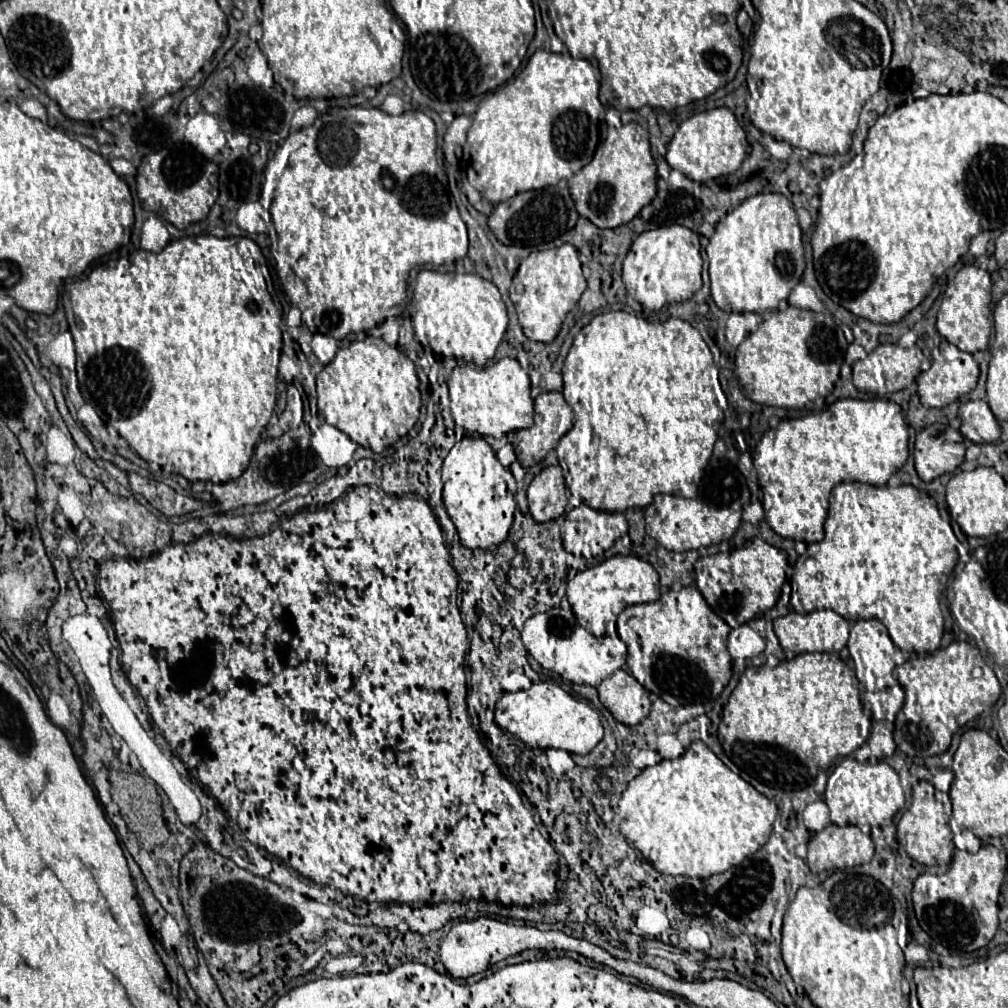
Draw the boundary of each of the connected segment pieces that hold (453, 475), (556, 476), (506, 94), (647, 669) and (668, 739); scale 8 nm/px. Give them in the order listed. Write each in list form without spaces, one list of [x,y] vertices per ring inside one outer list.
[[[462,438],[456,442],[442,464],[442,482],[442,500],[458,530],[460,542],[466,548],[496,550],[496,546],[506,540],[512,526],[512,516],[516,510],[516,480],[512,472],[498,462],[490,444],[484,438]]]
[[[560,466],[544,468],[528,486],[528,510],[536,522],[550,522],[564,514],[568,504]]]
[[[536,50],[512,82],[488,92],[478,104],[468,132],[470,160],[478,176],[480,194],[492,204],[500,204],[518,192],[540,190],[556,186],[560,180],[570,180],[580,168],[584,168],[592,160],[598,144],[598,126],[606,114],[598,100],[598,88],[598,74],[588,60],[574,60],[569,54]]]
[[[698,588],[664,590],[660,600],[634,604],[620,612],[618,634],[628,646],[630,674],[670,706],[714,702],[732,676],[726,648],[730,626],[704,602]]]
[[[674,734],[658,736],[658,754],[662,758],[678,758],[682,752],[684,752],[684,748]]]

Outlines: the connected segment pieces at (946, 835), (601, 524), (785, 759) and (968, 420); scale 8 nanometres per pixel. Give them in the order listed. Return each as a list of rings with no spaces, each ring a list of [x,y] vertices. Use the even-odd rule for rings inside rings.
[[[918,782],[914,786],[912,794],[912,806],[902,814],[898,822],[898,842],[906,850],[906,854],[924,864],[924,866],[940,866],[946,868],[954,854],[954,842],[952,842],[952,830],[948,826],[952,818],[952,806],[950,798],[944,792],[938,792],[930,782]]]
[[[585,504],[572,509],[564,516],[565,523],[561,525],[560,536],[562,539],[563,547],[567,552],[582,552],[582,555],[586,554],[586,561],[590,563],[588,557],[597,557],[602,555],[608,550],[617,538],[628,535],[629,524],[624,514],[620,512],[598,512],[598,510],[592,510]]]
[[[800,654],[792,660],[782,660],[778,666],[752,666],[734,688],[722,710],[718,728],[720,744],[726,756],[750,778],[778,790],[802,790],[810,786],[818,772],[828,770],[838,758],[850,756],[860,748],[870,734],[872,716],[864,714],[860,702],[860,682],[838,654]]]
[[[970,400],[970,402],[960,404],[958,416],[962,422],[962,426],[960,426],[962,436],[974,444],[996,442],[1002,434],[998,420],[994,418],[988,404],[982,400],[974,400],[974,402]]]

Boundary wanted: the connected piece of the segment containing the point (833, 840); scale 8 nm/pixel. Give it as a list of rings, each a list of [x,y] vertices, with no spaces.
[[[828,824],[808,842],[808,868],[812,874],[822,870],[848,868],[870,862],[874,856],[872,838],[862,834],[858,826]]]

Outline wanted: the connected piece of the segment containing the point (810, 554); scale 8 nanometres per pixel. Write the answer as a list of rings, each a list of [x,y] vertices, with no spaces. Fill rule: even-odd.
[[[842,482],[832,488],[824,530],[824,540],[808,544],[808,552],[796,560],[790,579],[792,609],[797,613],[810,613],[830,608],[850,622],[876,618],[888,628],[892,642],[900,650],[916,654],[938,650],[945,632],[940,596],[958,562],[958,540],[950,524],[942,522],[936,502],[914,486],[880,488],[860,482]]]

